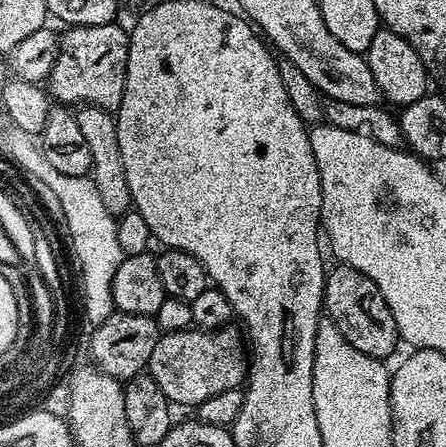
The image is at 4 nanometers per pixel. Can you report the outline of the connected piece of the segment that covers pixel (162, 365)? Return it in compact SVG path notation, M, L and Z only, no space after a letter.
M226 325L216 331L190 329L164 332L151 353L147 373L155 385L163 389L170 404L196 408L198 403L207 401L207 397L215 397L215 393L241 387L246 382L250 365L247 339L238 331L233 325Z

